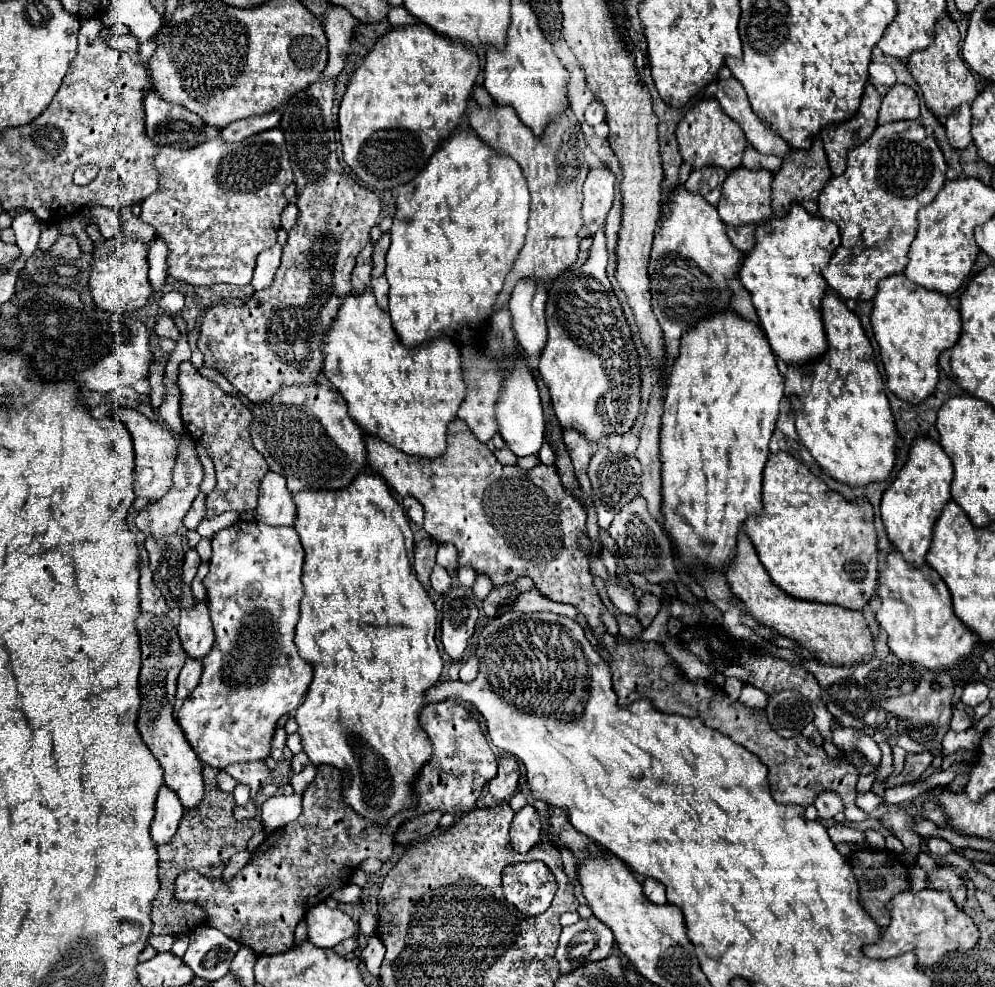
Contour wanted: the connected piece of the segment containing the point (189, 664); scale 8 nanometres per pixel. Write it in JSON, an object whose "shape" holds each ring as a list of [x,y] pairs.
{"shape":[[[199,659],[185,661],[185,665],[179,673],[179,679],[177,679],[177,697],[179,699],[187,699],[191,695],[191,691],[199,685],[201,673],[203,673],[203,665]]]}

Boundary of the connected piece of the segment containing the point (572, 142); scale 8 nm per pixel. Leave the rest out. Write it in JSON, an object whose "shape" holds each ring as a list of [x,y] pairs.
{"shape":[[[493,103],[493,107],[475,107],[475,111],[469,113],[469,123],[485,143],[489,143],[501,153],[511,155],[523,169],[523,175],[529,183],[531,213],[525,243],[513,265],[513,279],[531,277],[539,283],[549,283],[569,265],[573,265],[579,253],[581,239],[577,233],[583,227],[581,187],[589,171],[583,159],[583,151],[587,147],[585,137],[567,111],[559,119],[549,121],[543,135],[539,137],[533,135],[533,131],[521,123],[511,105],[503,107],[499,103]]]}

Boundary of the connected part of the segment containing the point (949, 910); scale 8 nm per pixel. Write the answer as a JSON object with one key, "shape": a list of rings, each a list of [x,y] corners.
{"shape":[[[923,889],[917,893],[905,891],[895,895],[889,901],[887,909],[891,915],[891,923],[881,931],[881,939],[877,943],[863,947],[863,953],[871,959],[885,959],[903,953],[913,953],[917,957],[917,965],[923,969],[923,967],[931,967],[941,955],[949,951],[955,949],[967,951],[975,947],[979,939],[979,931],[975,923],[971,921],[969,915],[957,909],[949,893],[941,893],[935,889]]]}

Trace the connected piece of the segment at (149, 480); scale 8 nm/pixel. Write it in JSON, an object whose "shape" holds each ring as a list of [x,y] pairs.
{"shape":[[[119,407],[113,411],[113,417],[121,419],[125,427],[129,429],[135,445],[135,481],[133,481],[133,491],[135,497],[145,497],[149,501],[159,501],[169,489],[171,489],[171,471],[177,459],[177,439],[173,433],[159,423],[149,421],[145,415],[141,415],[135,409]]]}

